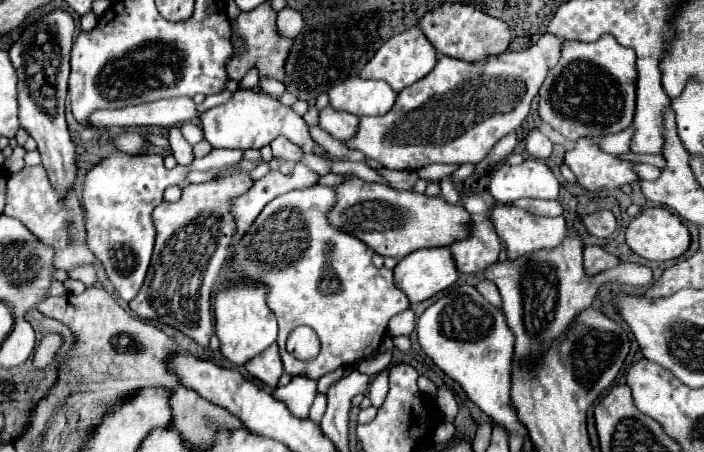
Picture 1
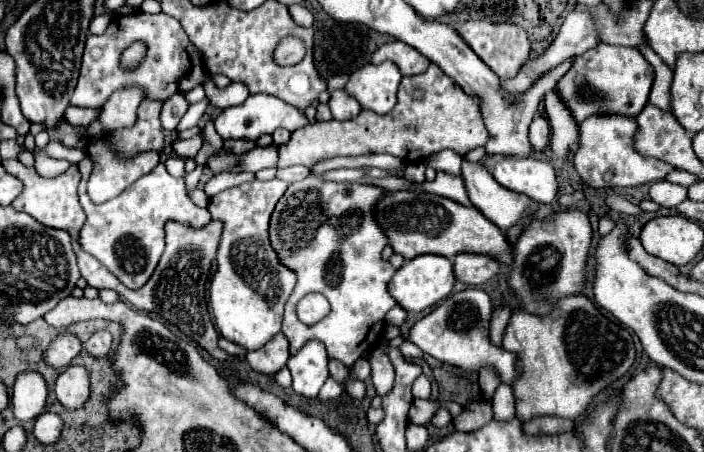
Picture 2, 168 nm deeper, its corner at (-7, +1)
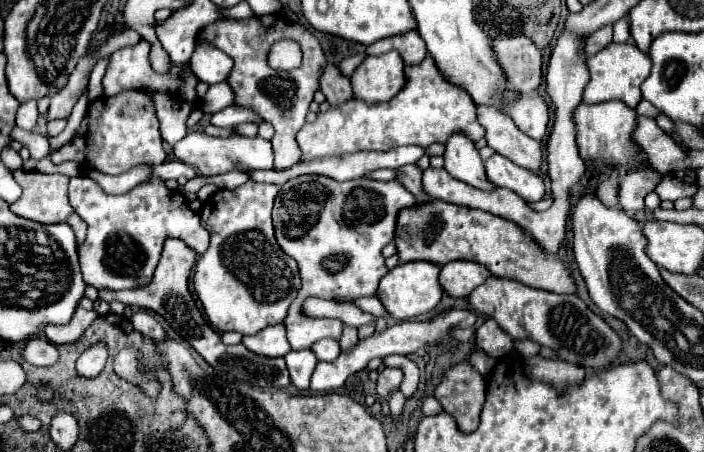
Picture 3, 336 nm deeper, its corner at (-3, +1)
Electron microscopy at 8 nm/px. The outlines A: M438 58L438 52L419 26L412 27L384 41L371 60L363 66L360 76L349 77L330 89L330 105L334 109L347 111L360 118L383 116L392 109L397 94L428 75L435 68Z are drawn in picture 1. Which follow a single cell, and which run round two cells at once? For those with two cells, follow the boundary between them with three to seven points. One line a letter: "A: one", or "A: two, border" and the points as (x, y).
A: two, border (359, 76), (382, 79), (396, 94)

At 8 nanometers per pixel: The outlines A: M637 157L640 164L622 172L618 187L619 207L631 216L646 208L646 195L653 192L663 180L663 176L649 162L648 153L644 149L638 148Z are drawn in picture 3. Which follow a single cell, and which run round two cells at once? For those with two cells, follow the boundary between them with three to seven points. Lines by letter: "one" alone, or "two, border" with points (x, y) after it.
A: one

